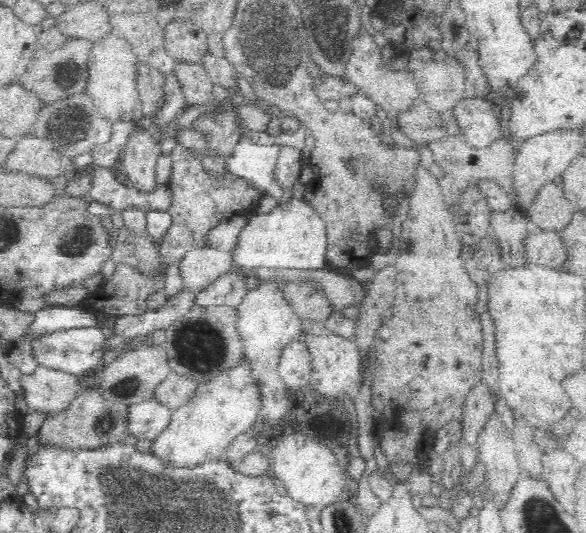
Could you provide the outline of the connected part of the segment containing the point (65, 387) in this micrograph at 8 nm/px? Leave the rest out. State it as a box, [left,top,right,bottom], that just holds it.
[19,367,82,411]

